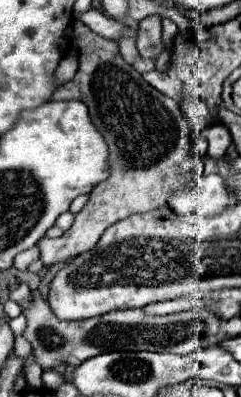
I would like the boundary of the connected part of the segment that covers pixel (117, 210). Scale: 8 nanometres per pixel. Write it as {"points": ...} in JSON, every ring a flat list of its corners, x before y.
{"points":[[76,24,76,26,78,28,74,30,74,38,76,38,74,42,76,42,78,52,80,52,80,68,70,82,66,82,64,86,60,86,54,92,52,98,54,100,62,100,62,98,80,100,88,106,92,122,96,124,96,128,102,132,102,136,108,142,112,174,108,180,100,182,100,186,96,186,92,190,88,204,82,208,80,214,76,214,76,222,68,232,64,232,56,240,42,238,38,242,40,260,44,262,44,266,68,262,68,260,76,258,78,254,92,250,96,246,96,242,100,240,100,236,104,234,104,230,118,220,124,220,124,218,138,214,138,212,148,212,148,210,156,210,160,206,166,206,172,192,188,190,188,186,192,186,192,182,196,182,198,174,192,174,192,172,196,172,196,168,200,168,200,164,196,164,196,160,192,158,192,126,186,120,186,116,182,116,178,102,164,96,156,88,152,88,122,58,116,42,98,36,88,26,82,26,82,24]]}

